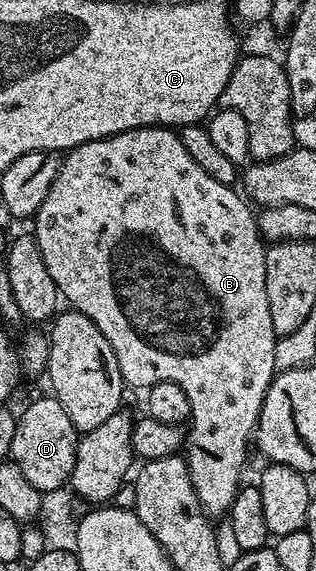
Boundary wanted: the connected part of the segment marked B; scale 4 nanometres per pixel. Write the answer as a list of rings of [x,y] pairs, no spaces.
[[[162,126],[136,127],[106,139],[87,141],[68,152],[61,159],[61,169],[31,223],[31,234],[37,240],[39,253],[43,253],[43,265],[47,265],[47,273],[51,273],[51,281],[55,281],[60,298],[64,302],[66,299],[69,302],[66,304],[72,310],[82,311],[97,326],[99,333],[107,337],[117,358],[122,380],[128,386],[130,383],[142,389],[154,387],[157,383],[174,383],[183,389],[183,393],[187,393],[191,401],[189,419],[193,428],[188,428],[183,458],[189,465],[195,497],[199,497],[199,505],[210,517],[224,516],[239,490],[245,454],[249,447],[251,451],[251,440],[257,429],[257,419],[261,416],[261,406],[275,374],[275,347],[279,338],[271,325],[271,305],[267,305],[267,247],[257,229],[257,215],[252,211],[254,208],[233,190],[230,184],[207,177],[207,173],[203,173],[203,169],[191,161],[191,153],[183,149],[183,141],[176,130]]]

